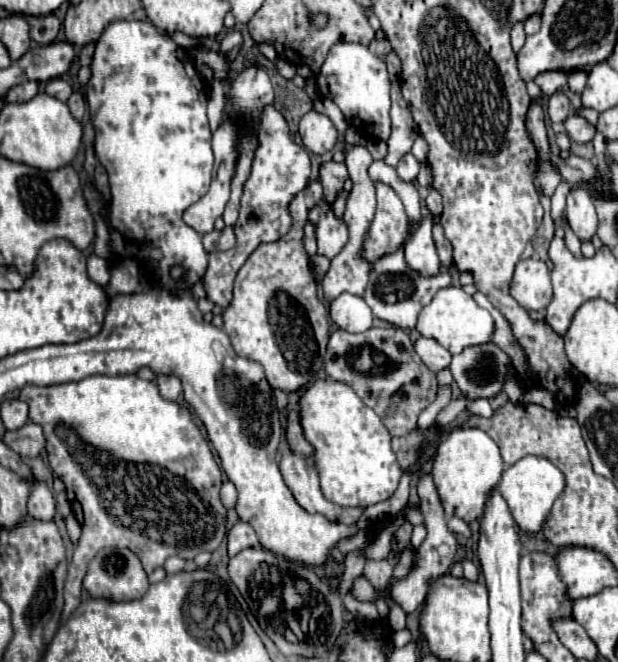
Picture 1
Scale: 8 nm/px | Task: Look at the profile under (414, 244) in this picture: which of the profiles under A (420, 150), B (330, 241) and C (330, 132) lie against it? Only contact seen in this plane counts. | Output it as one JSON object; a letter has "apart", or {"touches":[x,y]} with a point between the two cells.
{"A":"apart","B":"apart","C":"apart"}

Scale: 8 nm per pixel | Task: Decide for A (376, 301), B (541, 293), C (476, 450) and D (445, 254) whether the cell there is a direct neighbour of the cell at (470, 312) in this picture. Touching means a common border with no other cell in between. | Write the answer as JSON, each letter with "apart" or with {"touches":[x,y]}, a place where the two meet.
{"A":{"touches":[429,303]},"B":"apart","C":"apart","D":"apart"}

